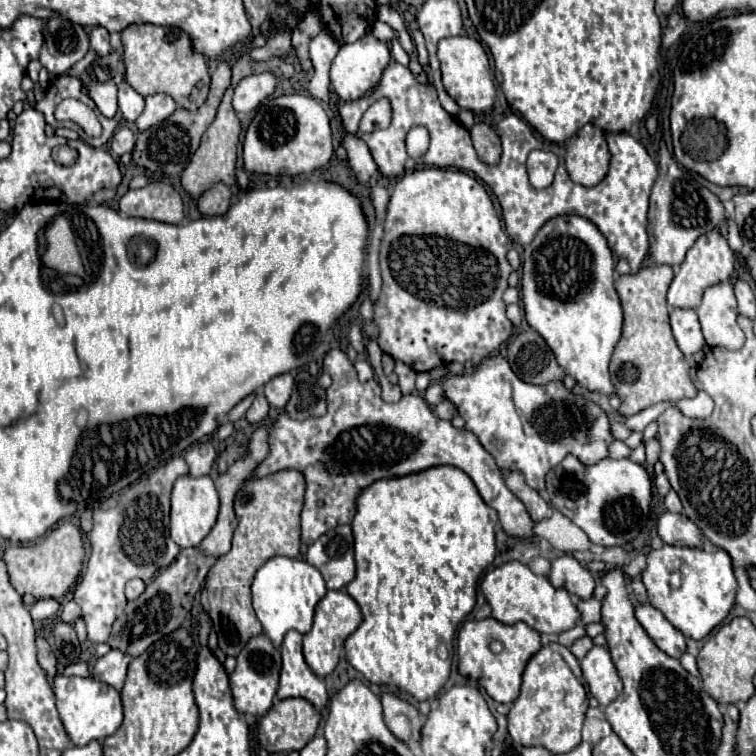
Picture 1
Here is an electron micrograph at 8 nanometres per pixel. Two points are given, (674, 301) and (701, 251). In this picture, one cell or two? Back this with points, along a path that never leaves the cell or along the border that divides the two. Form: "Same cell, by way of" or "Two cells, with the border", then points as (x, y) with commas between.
Same cell, by way of (698, 268)

